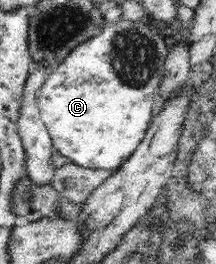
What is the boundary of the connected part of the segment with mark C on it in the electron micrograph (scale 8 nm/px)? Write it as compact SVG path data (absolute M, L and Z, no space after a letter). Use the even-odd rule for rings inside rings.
M119 21L113 26L105 24L99 34L89 38L85 43L73 47L73 50L67 54L67 58L63 58L63 62L59 66L55 66L55 70L50 70L48 78L45 80L40 91L38 106L40 109L40 118L44 126L48 129L48 133L52 138L54 149L59 151L63 156L67 156L69 162L89 167L92 169L103 169L115 172L128 158L133 154L133 151L139 146L143 140L145 132L149 129L152 118L159 105L159 86L164 80L165 64L168 61L170 54L170 40L166 33L155 32L144 24L142 21Z

